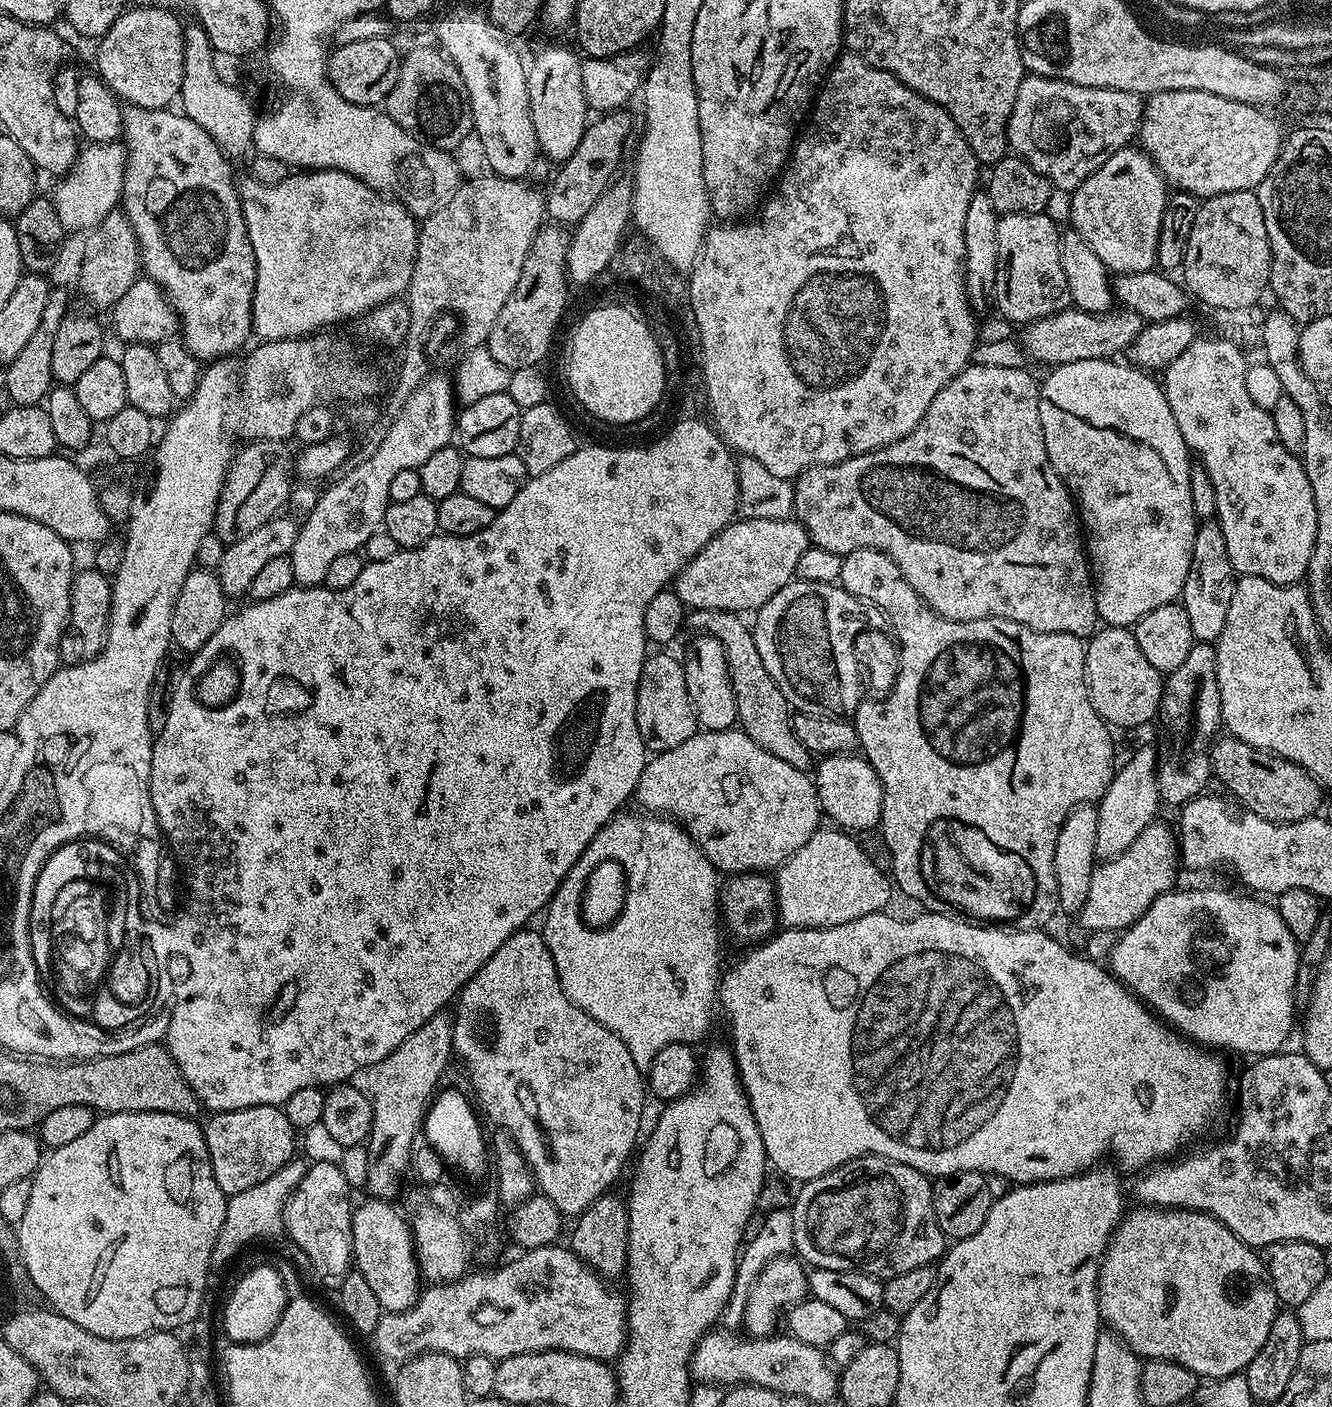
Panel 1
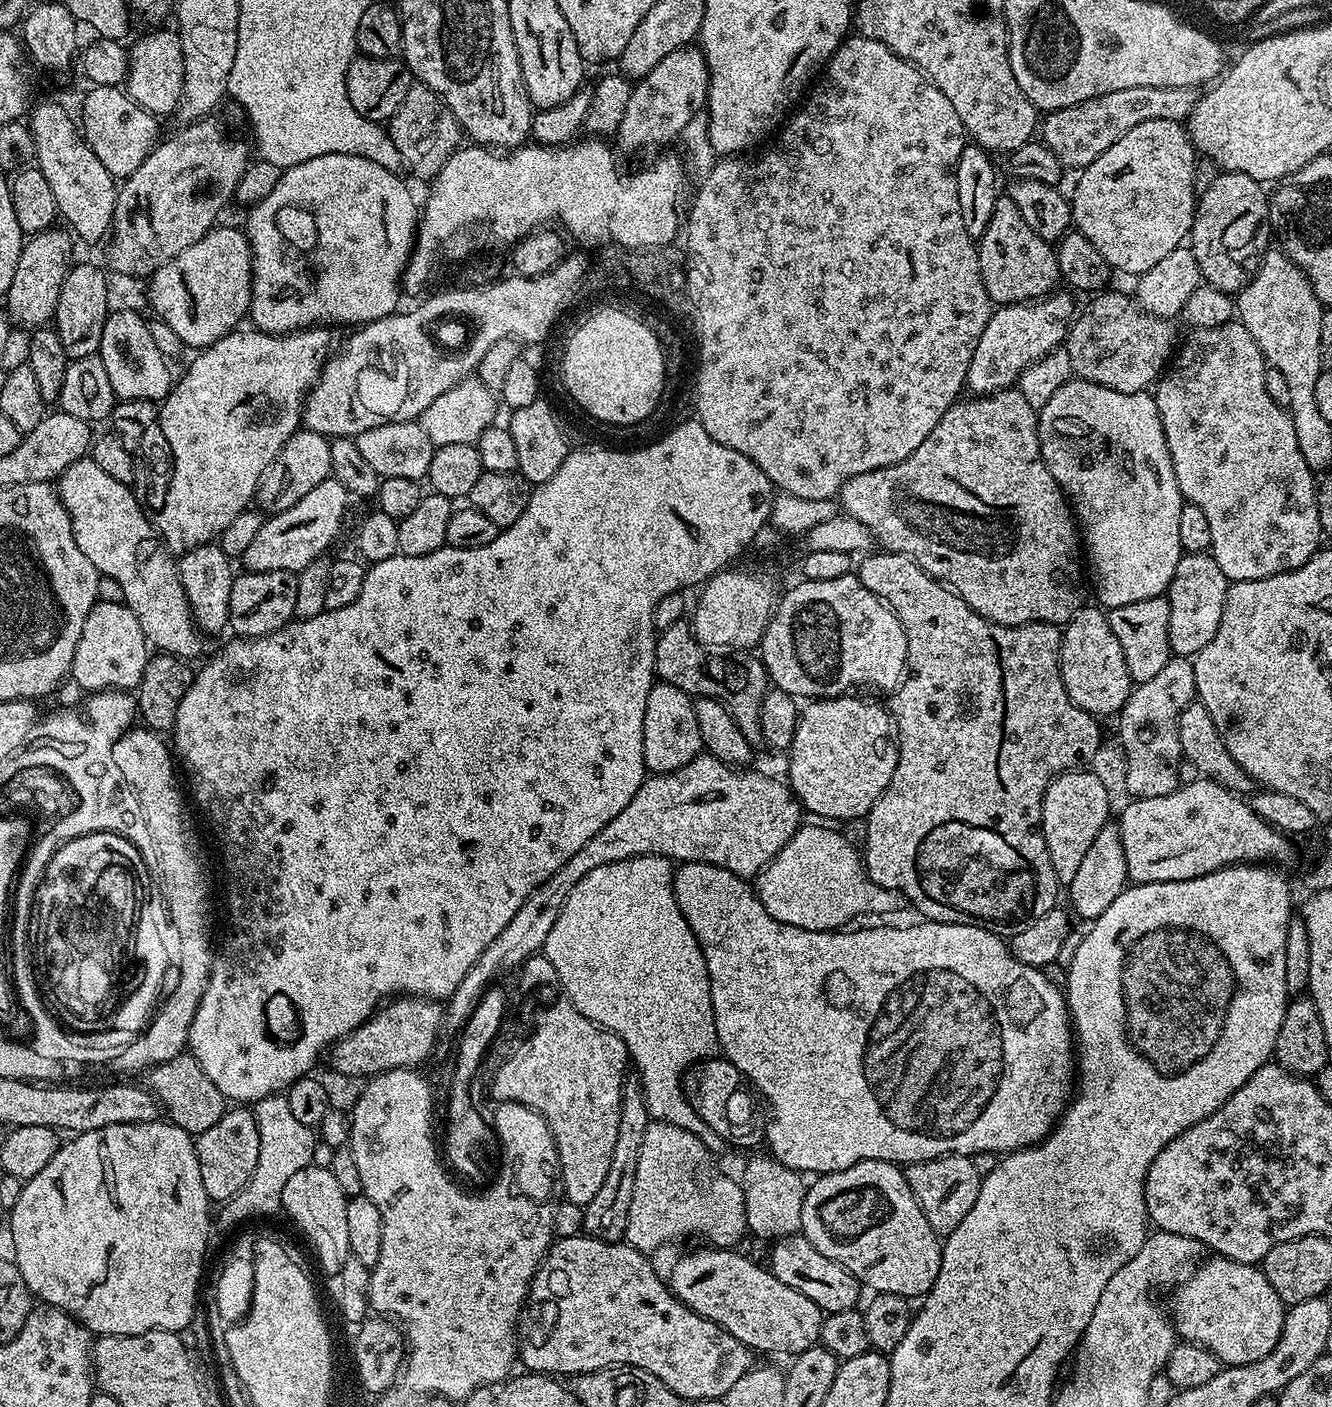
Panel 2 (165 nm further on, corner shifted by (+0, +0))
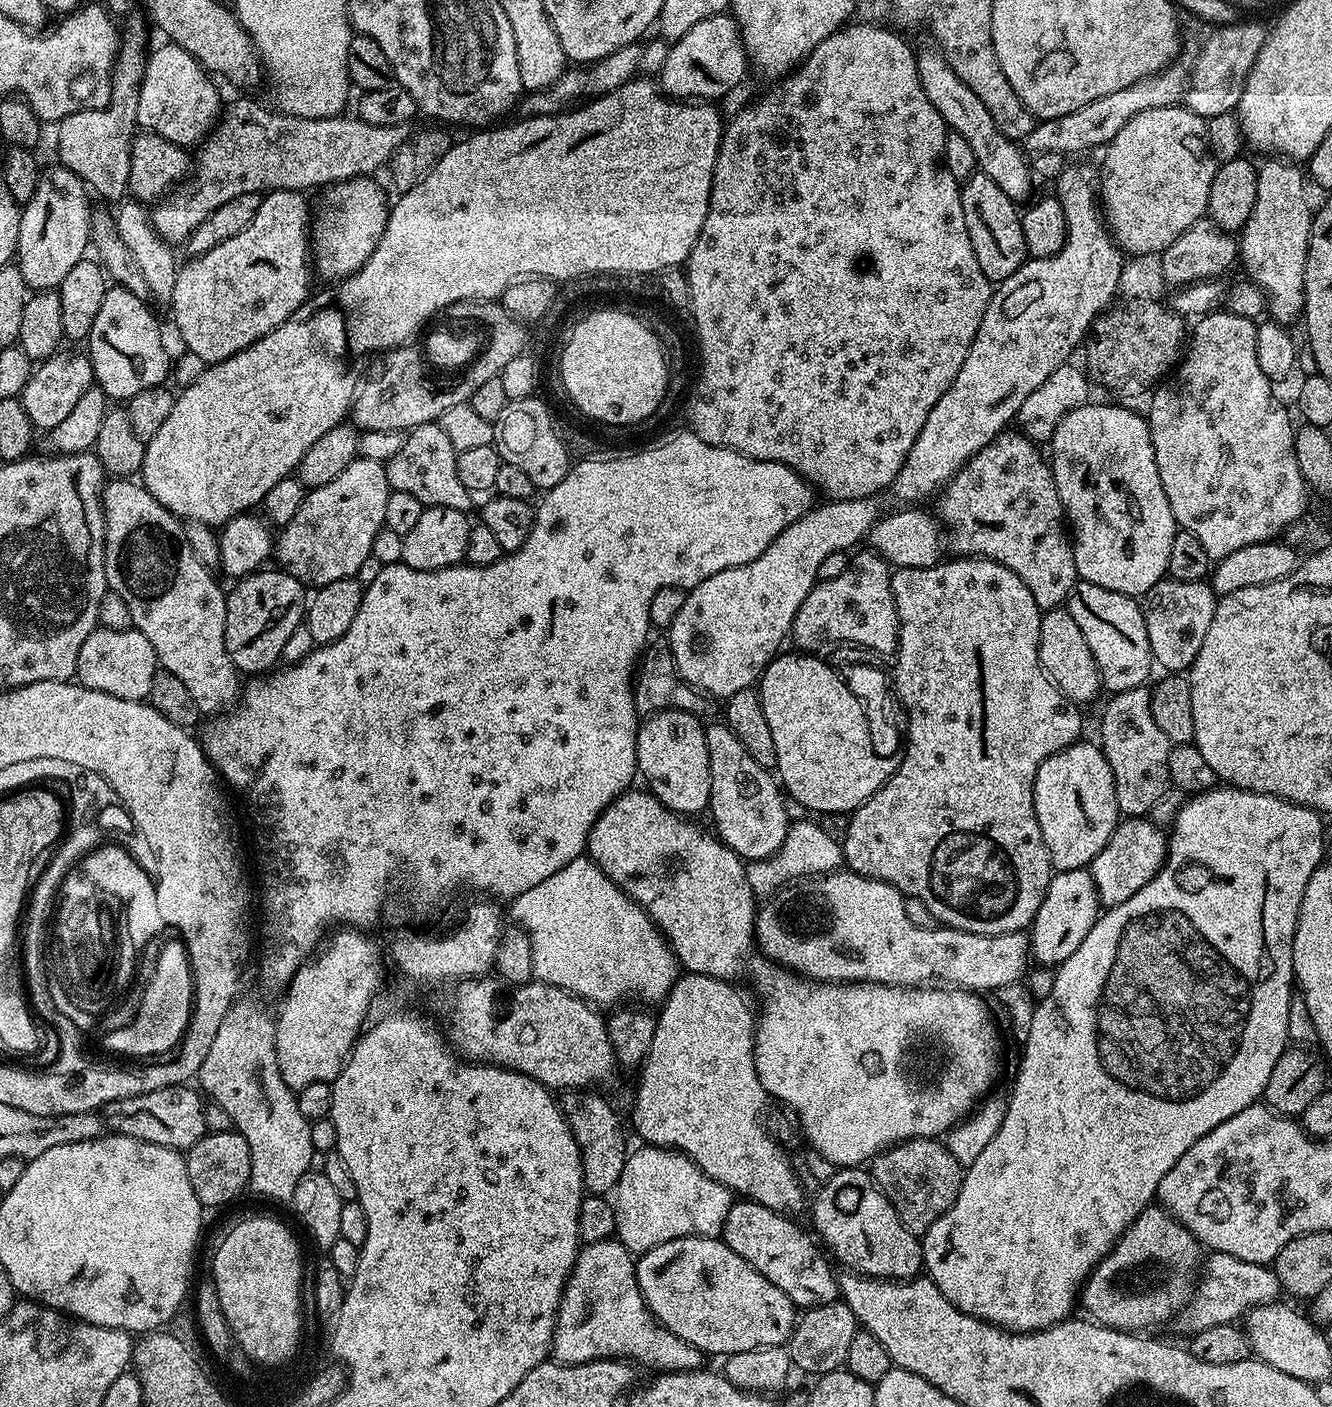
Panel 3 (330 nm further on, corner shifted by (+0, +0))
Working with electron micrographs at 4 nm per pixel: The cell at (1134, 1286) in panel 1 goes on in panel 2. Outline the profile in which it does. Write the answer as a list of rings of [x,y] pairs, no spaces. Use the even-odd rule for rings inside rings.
[[[1213,1255],[1201,1263],[1191,1278],[1177,1284],[1171,1296],[1170,1319],[1177,1337],[1210,1350],[1221,1365],[1249,1364],[1266,1358],[1282,1334],[1286,1306],[1257,1265]]]

